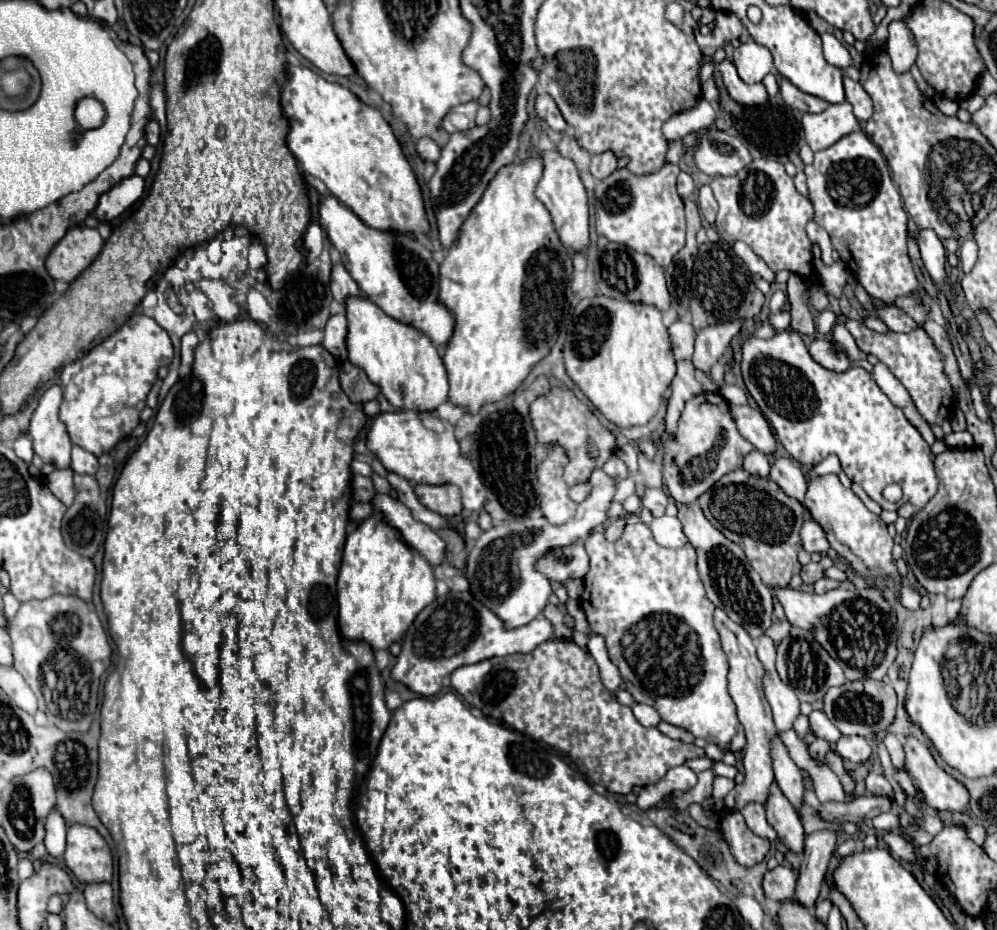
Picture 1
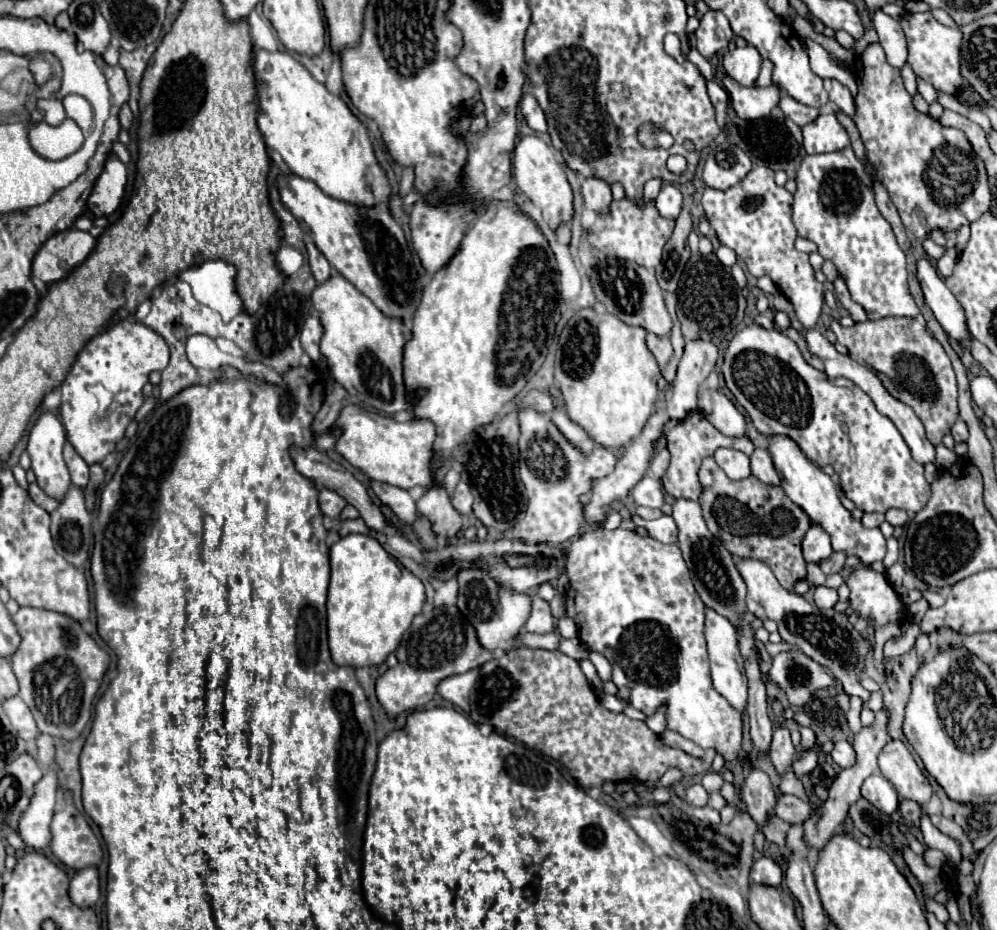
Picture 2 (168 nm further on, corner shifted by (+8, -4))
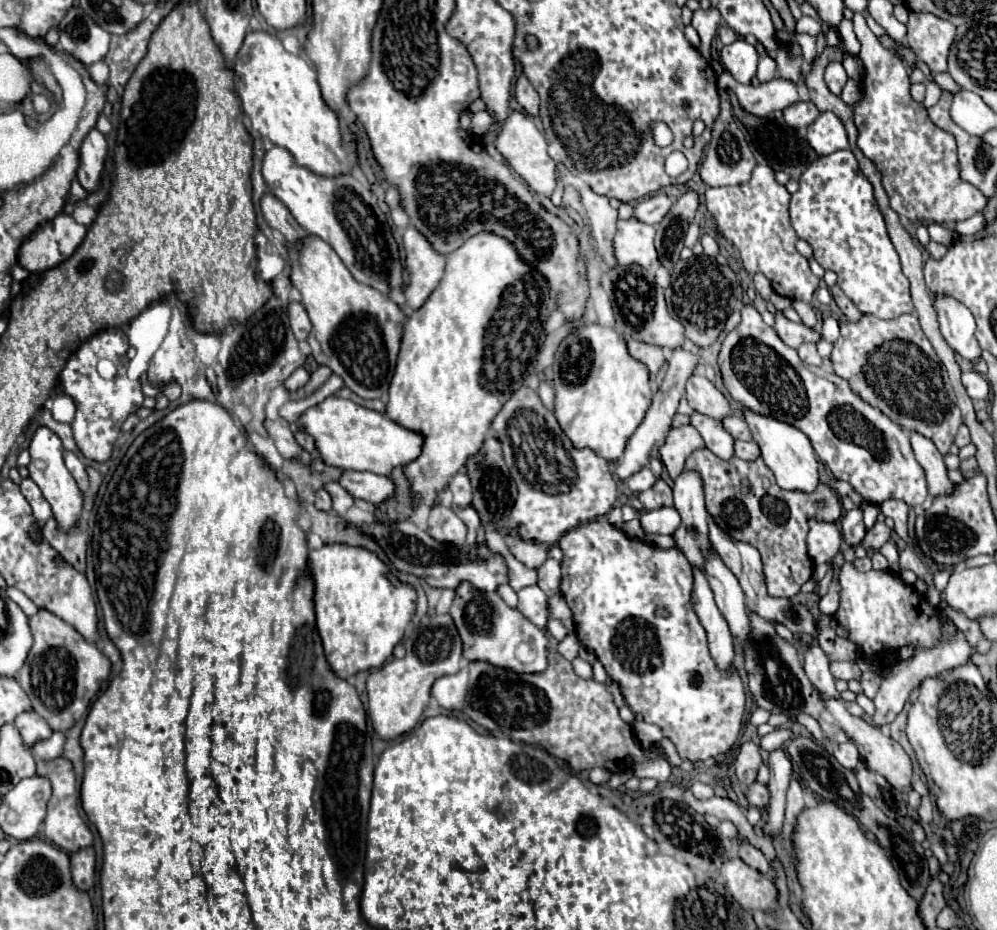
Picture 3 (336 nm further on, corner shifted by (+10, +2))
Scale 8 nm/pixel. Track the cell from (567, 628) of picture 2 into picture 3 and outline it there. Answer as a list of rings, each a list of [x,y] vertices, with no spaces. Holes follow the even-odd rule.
[[[548,619],[548,631],[550,631],[550,635],[552,635],[554,639],[558,639],[558,641],[562,641],[562,639],[568,635],[568,629],[566,629],[564,623],[558,621],[558,619]]]

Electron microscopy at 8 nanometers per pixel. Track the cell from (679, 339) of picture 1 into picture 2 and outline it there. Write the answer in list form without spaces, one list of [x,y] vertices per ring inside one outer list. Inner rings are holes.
[[[648,333],[646,335],[646,345],[652,351],[652,355],[656,357],[660,369],[664,369],[666,363],[670,361],[670,357],[672,357],[672,343],[670,343],[670,339],[668,337],[656,337],[656,335]]]

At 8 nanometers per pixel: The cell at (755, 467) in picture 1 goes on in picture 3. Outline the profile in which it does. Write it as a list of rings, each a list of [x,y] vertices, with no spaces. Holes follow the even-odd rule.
[[[692,413],[690,423],[700,431],[700,435],[706,441],[706,447],[720,459],[730,461],[734,457],[734,439],[728,431],[724,431],[722,423],[716,419],[710,419],[702,413]]]

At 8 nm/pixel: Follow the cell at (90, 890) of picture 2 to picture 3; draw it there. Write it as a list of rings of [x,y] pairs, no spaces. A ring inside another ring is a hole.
[[[86,847],[74,855],[70,855],[70,869],[74,887],[80,891],[88,891],[94,885],[94,849]]]

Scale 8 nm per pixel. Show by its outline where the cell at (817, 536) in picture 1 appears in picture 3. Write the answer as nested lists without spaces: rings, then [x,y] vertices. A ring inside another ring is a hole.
[[[810,521],[810,533],[806,543],[808,555],[814,559],[814,563],[826,563],[832,561],[832,557],[838,553],[842,537],[834,523]]]

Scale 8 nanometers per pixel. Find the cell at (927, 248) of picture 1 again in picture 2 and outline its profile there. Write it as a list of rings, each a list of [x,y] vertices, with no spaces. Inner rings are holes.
[[[928,259],[918,261],[918,281],[922,285],[926,305],[932,309],[946,335],[958,343],[964,343],[970,337],[964,307],[956,301],[956,297],[944,285],[942,277],[938,277],[936,267]]]

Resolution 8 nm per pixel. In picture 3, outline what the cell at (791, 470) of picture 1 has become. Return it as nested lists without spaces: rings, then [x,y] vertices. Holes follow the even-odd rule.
[[[736,441],[734,449],[736,449],[734,455],[744,461],[756,461],[760,457],[760,449],[754,441]]]

